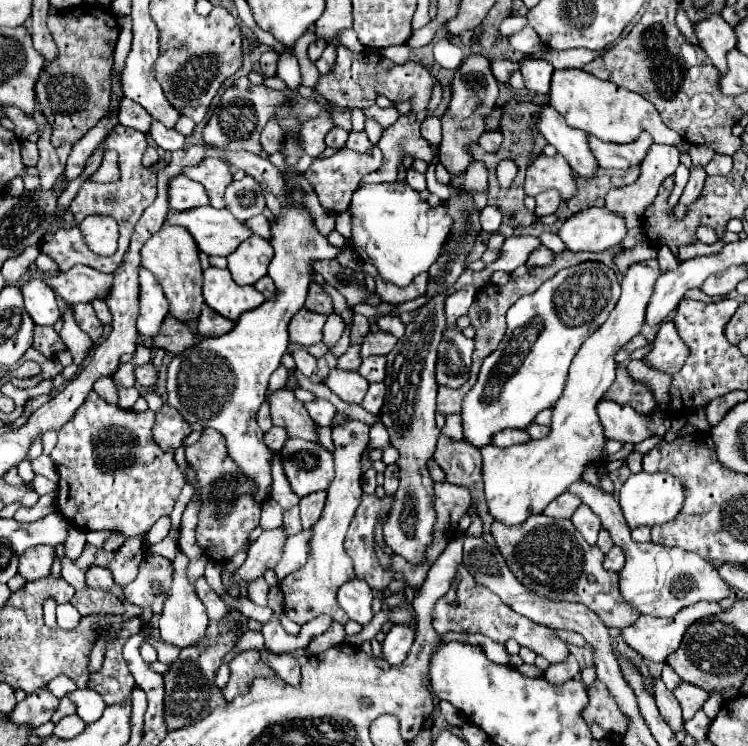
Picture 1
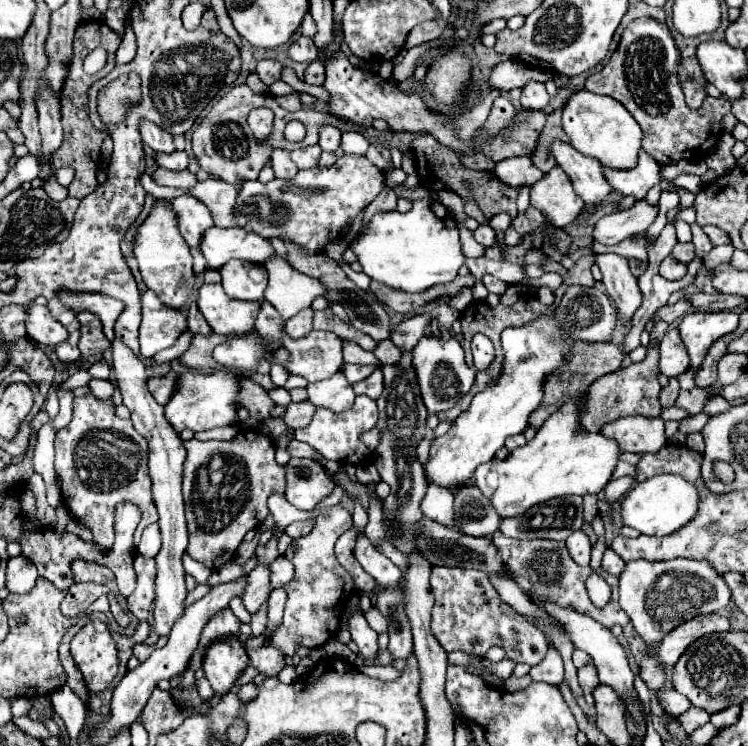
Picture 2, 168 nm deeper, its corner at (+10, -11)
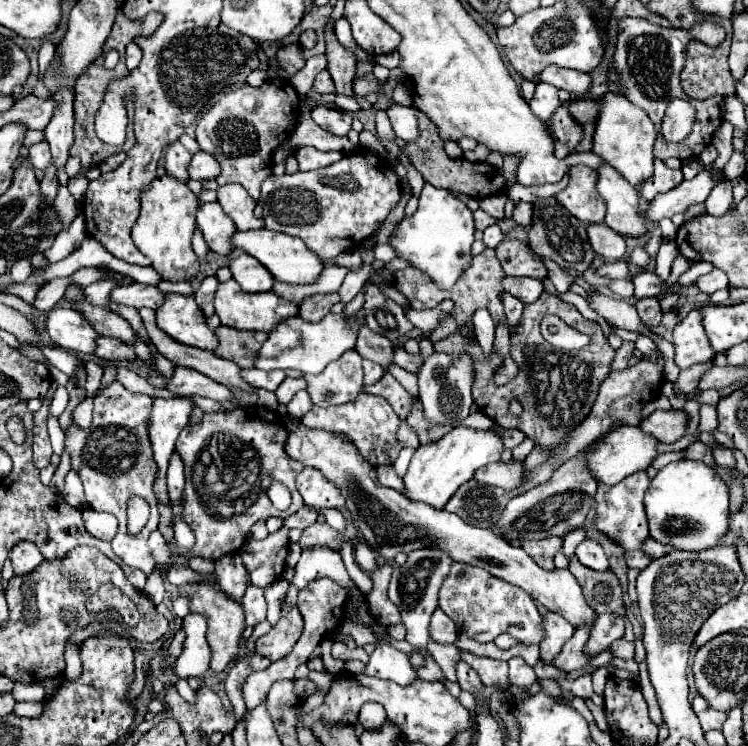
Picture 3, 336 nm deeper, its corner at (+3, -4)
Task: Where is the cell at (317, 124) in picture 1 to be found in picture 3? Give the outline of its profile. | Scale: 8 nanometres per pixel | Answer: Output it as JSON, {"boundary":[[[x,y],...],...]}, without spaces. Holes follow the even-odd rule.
{"boundary":[[[303,146],[303,148],[295,150],[295,158],[297,158],[301,170],[317,170],[317,168],[329,166],[329,164],[341,160],[341,156],[343,156],[343,152],[337,152],[337,150],[321,152],[321,150],[309,148],[309,146]]]}

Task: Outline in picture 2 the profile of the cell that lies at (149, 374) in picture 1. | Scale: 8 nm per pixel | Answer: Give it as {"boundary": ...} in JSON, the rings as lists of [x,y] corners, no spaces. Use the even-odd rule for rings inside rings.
{"boundary":[[[170,371],[164,377],[148,379],[148,389],[160,405],[166,405],[170,401],[170,397],[174,395],[174,391],[176,391],[176,381],[178,381],[178,375],[174,371]]]}

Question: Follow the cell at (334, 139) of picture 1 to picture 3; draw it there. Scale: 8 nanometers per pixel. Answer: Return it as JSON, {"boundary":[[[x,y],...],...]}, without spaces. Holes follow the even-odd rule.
{"boundary":[[[323,104],[313,108],[311,118],[315,120],[315,124],[319,124],[323,130],[335,136],[347,136],[347,132],[351,130],[351,122],[353,122],[351,114],[337,110],[337,108],[327,108]]]}

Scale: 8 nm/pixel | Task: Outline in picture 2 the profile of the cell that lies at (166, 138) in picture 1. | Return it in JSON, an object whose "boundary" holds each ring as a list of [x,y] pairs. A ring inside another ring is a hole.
{"boundary":[[[176,151],[176,153],[170,153],[170,155],[156,153],[154,159],[156,159],[158,167],[164,167],[168,171],[184,171],[188,167],[188,163],[190,163],[190,159],[188,159],[188,155],[184,151]]]}

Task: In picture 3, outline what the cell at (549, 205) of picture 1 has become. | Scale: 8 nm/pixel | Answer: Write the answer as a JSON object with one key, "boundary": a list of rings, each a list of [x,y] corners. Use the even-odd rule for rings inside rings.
{"boundary":[[[519,202],[513,210],[513,220],[521,226],[529,226],[533,222],[533,204],[529,202]]]}

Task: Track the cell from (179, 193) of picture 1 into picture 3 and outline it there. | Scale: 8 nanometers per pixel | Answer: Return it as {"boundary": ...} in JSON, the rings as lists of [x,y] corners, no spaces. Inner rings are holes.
{"boundary":[[[217,202],[199,204],[197,226],[203,232],[203,238],[213,252],[227,256],[233,250],[233,246],[229,244],[229,236],[235,232],[235,224],[229,220],[229,216]]]}

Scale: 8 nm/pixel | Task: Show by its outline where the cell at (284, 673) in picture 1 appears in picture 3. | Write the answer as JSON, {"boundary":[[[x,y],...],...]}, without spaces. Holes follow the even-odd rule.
{"boundary":[[[297,606],[291,608],[291,610],[281,610],[281,620],[277,622],[277,626],[273,626],[265,636],[257,638],[255,642],[255,650],[269,658],[271,662],[275,660],[281,660],[283,656],[287,656],[293,646],[297,644],[299,636],[301,636],[301,630],[303,630],[303,624],[301,624],[301,614],[297,612]]]}

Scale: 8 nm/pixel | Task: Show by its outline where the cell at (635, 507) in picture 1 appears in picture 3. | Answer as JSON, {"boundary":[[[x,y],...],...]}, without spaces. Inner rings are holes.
{"boundary":[[[679,460],[657,472],[645,492],[645,512],[649,534],[677,550],[705,550],[717,544],[727,530],[729,516],[729,488],[721,482],[713,468],[703,462]]]}

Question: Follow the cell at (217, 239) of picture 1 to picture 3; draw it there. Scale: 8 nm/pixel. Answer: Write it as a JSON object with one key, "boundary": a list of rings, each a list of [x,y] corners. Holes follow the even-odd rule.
{"boundary":[[[259,228],[259,230],[245,230],[245,232],[235,232],[231,236],[231,244],[235,250],[243,250],[251,256],[255,256],[261,264],[265,264],[265,268],[281,282],[287,284],[309,284],[313,282],[319,272],[323,270],[323,262],[317,260],[317,256],[313,256],[313,252],[307,252],[305,244],[293,236],[285,236],[283,232],[273,232],[267,228]]]}

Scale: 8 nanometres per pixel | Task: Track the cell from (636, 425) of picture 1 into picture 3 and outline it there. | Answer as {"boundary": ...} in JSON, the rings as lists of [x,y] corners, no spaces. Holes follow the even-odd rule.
{"boundary":[[[655,410],[641,420],[639,428],[663,444],[673,444],[685,434],[687,414],[683,410]]]}

